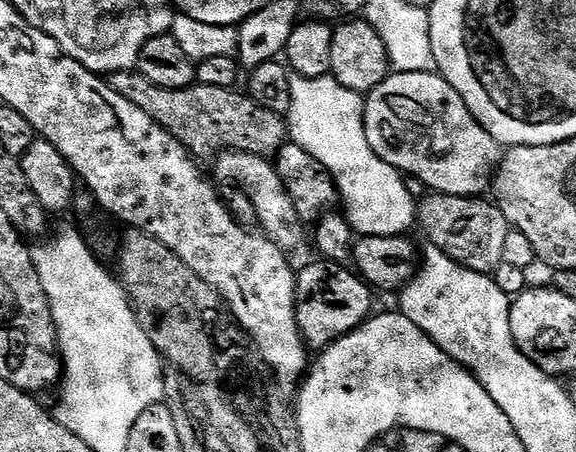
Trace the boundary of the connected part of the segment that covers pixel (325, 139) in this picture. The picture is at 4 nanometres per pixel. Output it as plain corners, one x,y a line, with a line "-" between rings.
292,74
291,88
293,101
290,111
285,116
290,142
301,145
305,153
317,157
317,161
321,161
323,168
335,177
335,189
339,193
342,206
347,206
345,214
356,236
407,235
410,227
414,228
417,223
417,199
416,196
411,196
411,191
407,188
408,180
403,172
386,163
381,157
377,157
377,153
373,153
373,145
369,145
369,137
365,137
364,96
358,91
345,89
330,75
310,79

